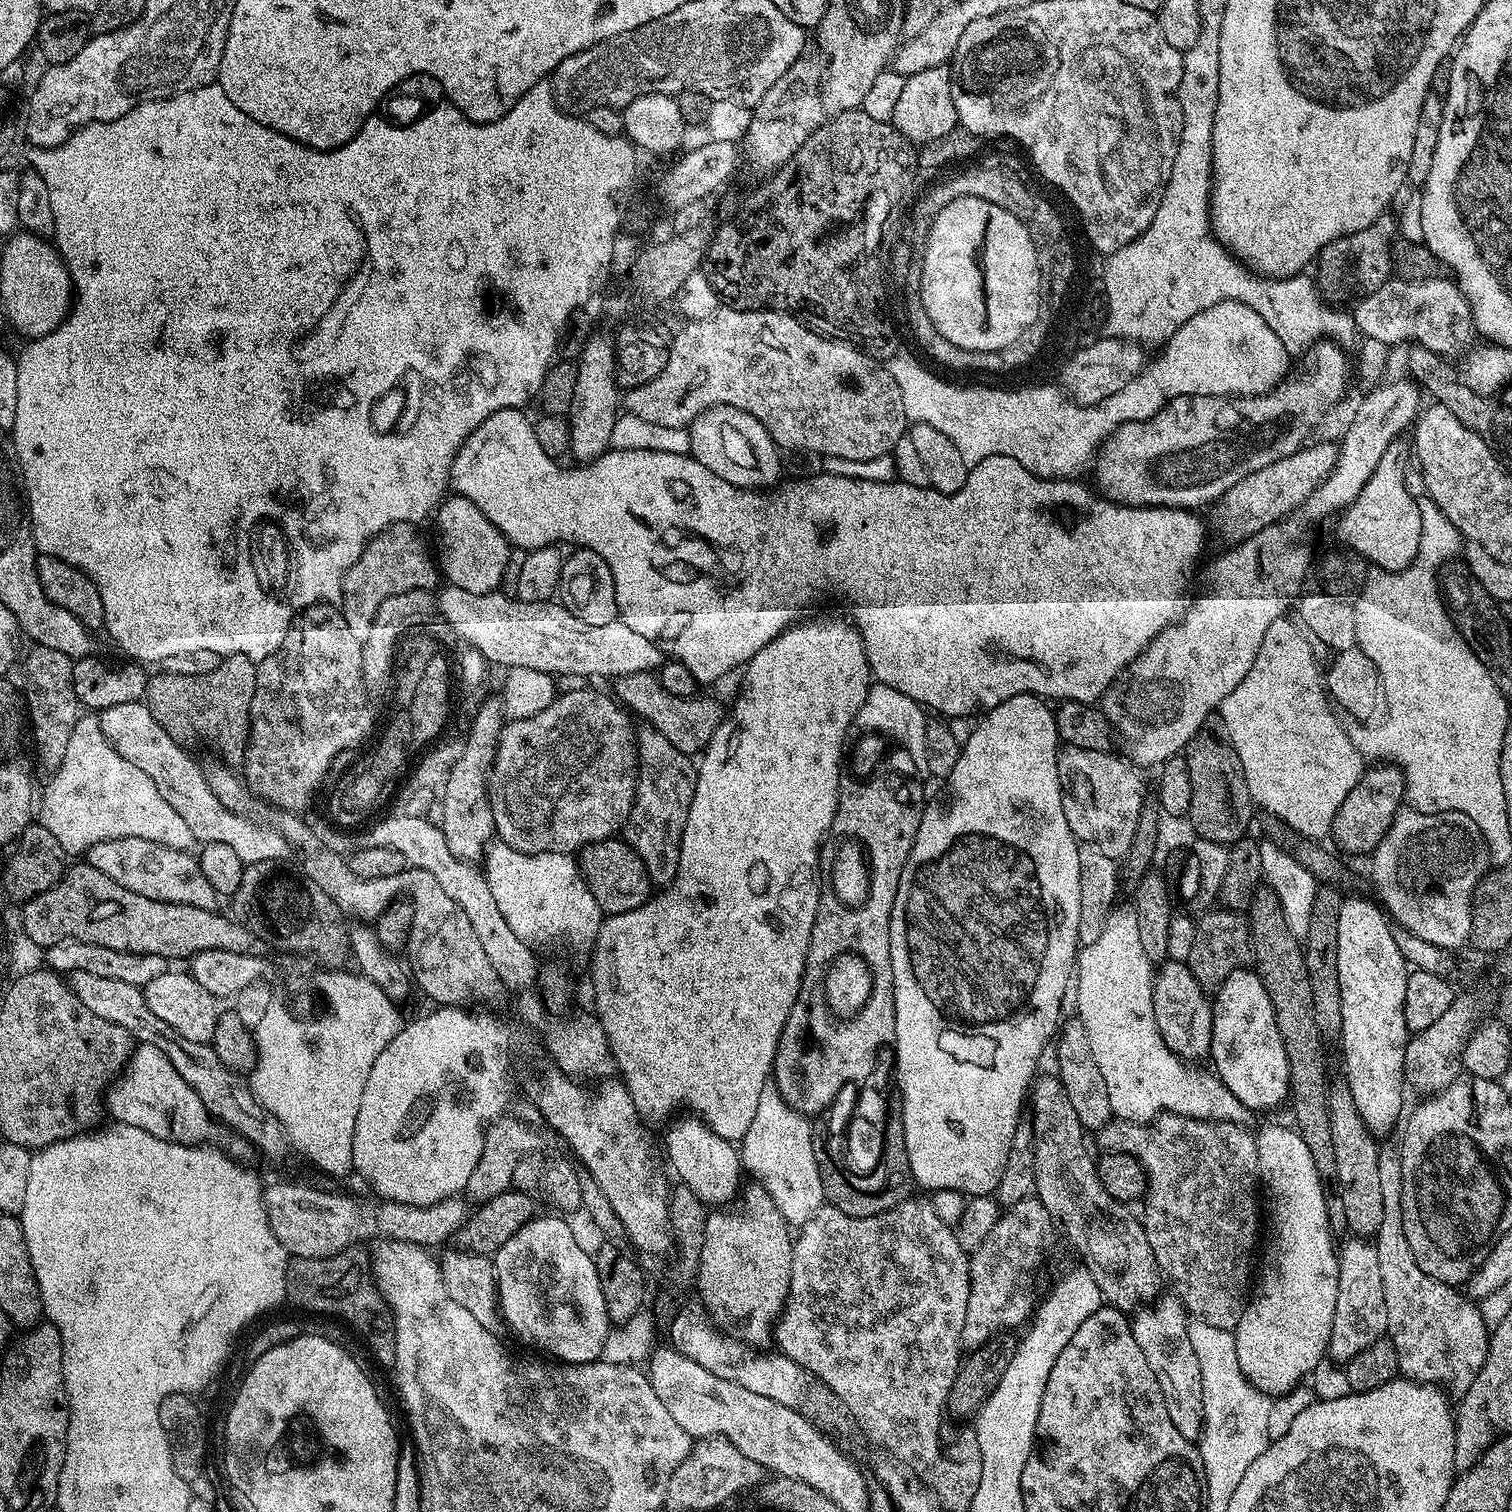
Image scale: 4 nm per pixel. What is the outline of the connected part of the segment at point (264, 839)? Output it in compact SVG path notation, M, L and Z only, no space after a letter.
M126 702L122 706L110 706L103 709L98 716L102 734L138 770L142 770L150 777L150 782L158 786L158 794L178 810L178 814L190 826L190 834L194 834L197 841L209 844L210 842L223 842L231 846L242 858L245 866L254 862L287 861L290 845L282 833L275 827L259 828L247 815L232 812L210 790L205 769L199 768L192 761L192 756L185 745L172 740L166 730L154 718L154 714L144 702Z

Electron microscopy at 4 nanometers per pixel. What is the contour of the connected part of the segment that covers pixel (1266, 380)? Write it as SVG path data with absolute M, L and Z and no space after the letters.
M1227 300L1226 302L1218 302L1218 306L1210 306L1210 310L1202 310L1202 314L1194 314L1194 318L1190 318L1190 322L1186 322L1178 329L1173 336L1165 341L1159 349L1160 356L1156 356L1145 363L1144 368L1136 375L1134 382L1128 382L1126 386L1122 386L1122 390L1118 390L1118 394L1110 394L1110 398L1106 398L1097 404L1077 404L1071 398L1063 398L1064 400L1056 400L1056 392L1048 384L1040 384L1037 388L963 388L960 384L947 384L944 380L939 380L935 376L934 371L929 370L925 365L914 362L910 359L892 360L886 365L890 378L894 378L894 382L898 382L898 390L902 390L902 406L906 406L906 414L912 424L925 424L926 426L934 426L934 430L942 430L942 434L946 434L946 438L950 438L950 442L954 442L954 446L958 446L958 454L962 454L962 462L966 462L969 466L982 462L982 458L990 458L994 454L1002 454L1014 458L1018 462L1022 462L1022 466L1026 466L1026 470L1030 470L1041 480L1063 480L1072 478L1077 475L1076 468L1084 468L1093 463L1094 457L1099 453L1101 444L1112 435L1116 429L1121 428L1124 424L1129 424L1135 420L1148 420L1160 411L1169 400L1186 396L1189 394L1235 394L1237 396L1261 396L1269 392L1271 388L1275 388L1285 376L1289 375L1290 357L1286 346L1282 346L1282 341L1278 339L1278 334L1274 334L1274 330L1270 330L1270 326L1266 326L1266 322L1262 322L1262 318L1258 314L1254 314L1254 310L1250 306L1246 306L1242 302L1234 302Z

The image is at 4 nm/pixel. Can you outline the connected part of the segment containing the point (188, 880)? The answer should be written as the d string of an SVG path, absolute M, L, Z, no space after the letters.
M123 836L98 842L98 846L86 853L86 862L94 866L94 870L102 870L106 878L114 878L118 886L126 886L126 890L142 894L142 898L154 898L158 902L185 904L195 908L217 907L218 897L214 886L206 882L206 874L202 874L200 861L191 851L179 852L146 838Z

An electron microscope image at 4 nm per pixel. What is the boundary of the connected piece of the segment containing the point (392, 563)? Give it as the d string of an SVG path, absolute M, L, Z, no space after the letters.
M391 524L385 532L378 533L365 544L358 562L354 562L354 566L350 566L345 573L344 593L339 607L354 638L362 642L370 638L370 628L374 626L378 606L382 606L386 598L406 590L432 590L437 587L436 579L441 579L441 569L434 559L433 549L431 552L427 542L420 537L420 530L415 524Z

